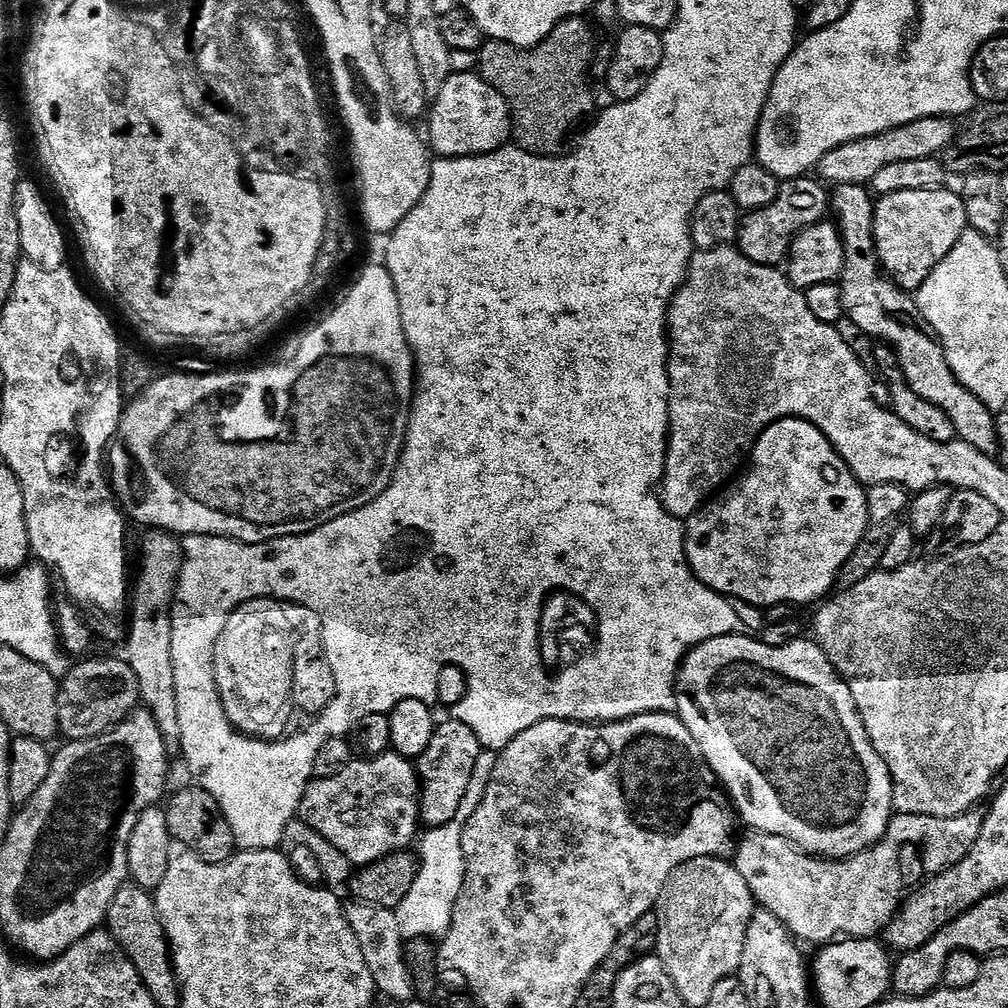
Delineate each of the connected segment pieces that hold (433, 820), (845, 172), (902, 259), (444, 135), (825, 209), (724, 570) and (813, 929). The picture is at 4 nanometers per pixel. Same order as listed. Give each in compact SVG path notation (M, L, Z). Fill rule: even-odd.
M448 718L445 724L435 725L430 744L418 759L420 778L420 819L428 828L446 826L458 814L462 798L470 786L470 778L478 770L482 749L474 730L454 718Z
M931 116L922 118L918 122L910 122L906 126L898 126L880 134L866 136L861 140L846 142L821 158L818 165L819 179L832 186L867 185L874 178L874 174L878 174L878 170L883 170L894 162L910 162L910 158L939 157L944 149L952 145L952 141L958 135L958 128L952 124L955 123L947 116Z
M947 187L930 190L902 190L875 201L874 240L876 256L887 275L905 292L915 293L930 274L954 250L968 228L964 197Z
M457 71L431 101L426 116L426 140L437 157L485 156L505 147L512 136L512 111L508 103L483 76L472 72Z
M812 178L783 181L778 198L774 198L774 202L770 202L770 206L762 206L762 210L754 210L741 219L734 244L750 262L767 268L783 265L787 261L788 251L796 235L803 228L814 226L829 215L829 189L819 179L808 179Z
M799 418L775 420L756 439L747 468L748 473L744 477L741 475L739 478L733 479L719 495L709 499L693 516L687 517L684 529L684 549L688 555L688 565L692 567L692 574L698 577L707 588L714 589L720 595L729 597L741 605L753 604L756 608L772 608L775 604L808 604L811 600L819 601L821 598L827 597L833 591L832 583L837 583L844 563L855 553L859 540L869 528L868 498L865 489L852 475L852 471L848 469L844 459L836 452L835 446L824 437L822 430L818 430L818 426L814 426L809 420Z
M980 810L963 812L954 818L901 816L896 814L893 815L892 821L888 823L886 834L878 841L878 843L873 844L871 848L867 848L861 852L853 852L843 858L821 858L819 856L813 856L797 848L795 844L791 844L786 838L752 830L747 833L749 836L746 837L744 841L741 839L739 843L737 843L734 853L734 863L738 870L738 874L742 874L742 878L746 878L746 886L750 886L750 894L752 895L753 901L755 901L759 907L761 904L761 906L764 907L761 909L763 909L767 915L778 917L778 919L788 927L789 932L796 937L797 941L805 942L804 940L809 940L810 943L816 944L815 946L823 946L831 944L841 938L872 938L895 918L896 911L898 911L906 896L906 891L904 892L904 880L909 880L909 882L912 883L912 886L919 886L923 884L928 877L936 876L940 872L944 872L948 868L955 866L962 858L966 858L966 854L974 846L974 842L978 842L978 834L982 834L984 817L985 813L983 811L980 812Z

